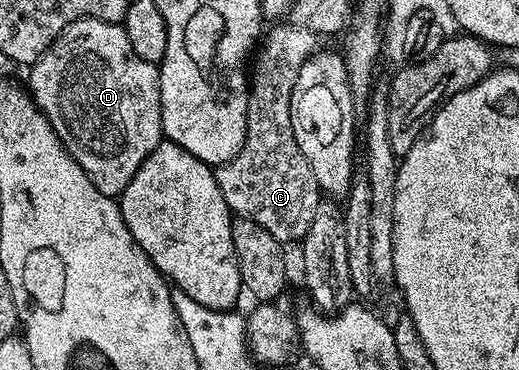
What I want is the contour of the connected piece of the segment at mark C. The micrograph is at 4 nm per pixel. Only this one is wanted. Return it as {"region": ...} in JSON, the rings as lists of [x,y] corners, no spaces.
{"region":[[[284,24],[273,25],[276,27],[263,35],[262,49],[255,55],[256,67],[250,70],[248,117],[242,148],[228,162],[215,167],[214,181],[220,189],[220,198],[226,200],[235,217],[249,218],[254,220],[254,224],[262,224],[262,228],[282,244],[296,244],[304,239],[306,232],[310,232],[310,220],[314,220],[314,211],[322,201],[322,195],[310,164],[306,164],[306,156],[302,156],[302,148],[298,148],[298,140],[294,140],[294,128],[290,124],[290,96],[298,68],[309,54],[316,53],[318,49],[318,35],[291,24],[280,25]]]}

